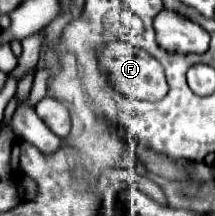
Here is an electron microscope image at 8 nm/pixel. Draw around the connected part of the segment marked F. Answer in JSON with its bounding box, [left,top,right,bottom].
[101,43,169,101]

